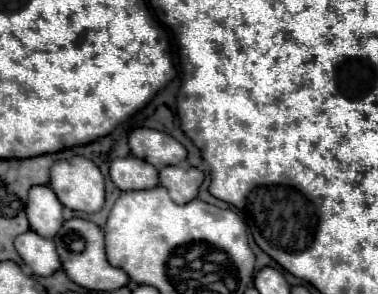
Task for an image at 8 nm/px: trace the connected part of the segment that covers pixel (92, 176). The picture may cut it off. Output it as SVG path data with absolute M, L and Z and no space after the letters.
M84 156L54 162L50 188L58 200L74 212L92 214L104 206L104 176L98 166Z

